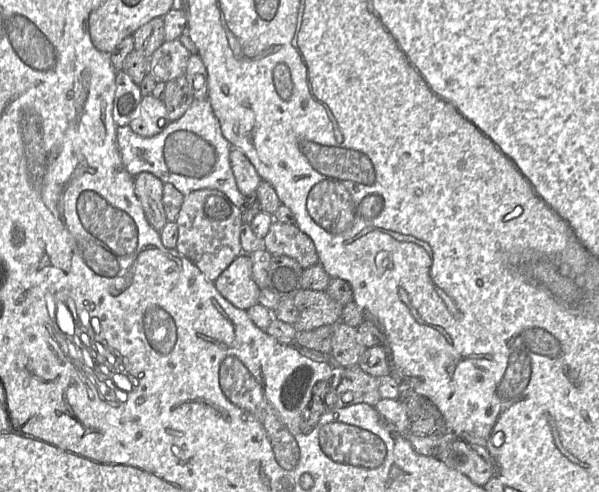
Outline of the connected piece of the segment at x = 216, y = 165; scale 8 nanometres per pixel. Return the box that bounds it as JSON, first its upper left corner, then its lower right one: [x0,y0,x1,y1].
[116,100,246,208]

